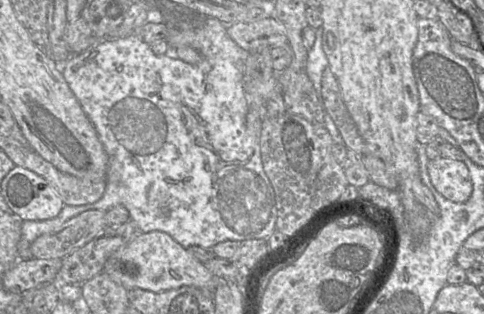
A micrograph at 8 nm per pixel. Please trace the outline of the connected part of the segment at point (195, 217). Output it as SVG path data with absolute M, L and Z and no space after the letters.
M200 17L200 24L189 24L180 20L168 19L169 23L177 26L186 37L186 45L197 50L202 57L198 65L188 64L180 59L174 59L167 55L156 55L148 44L143 42L137 33L131 33L122 38L112 38L94 44L84 52L70 56L65 62L59 64L60 71L76 96L84 112L93 124L98 137L109 157L107 171L107 185L104 195L95 203L81 206L66 206L56 218L44 221L23 221L21 225L21 240L18 244L19 259L31 258L30 244L39 236L58 232L61 226L71 218L90 210L108 211L121 205L124 206L135 223L139 233L161 231L169 234L181 246L188 249L191 246L199 246L211 249L218 243L230 241L245 241L253 239L265 239L275 233L278 218L278 198L275 194L262 165L260 150L260 134L248 130L246 116L249 111L248 97L244 91L245 62L249 52L239 47L228 35L228 29L218 19L212 17Z

